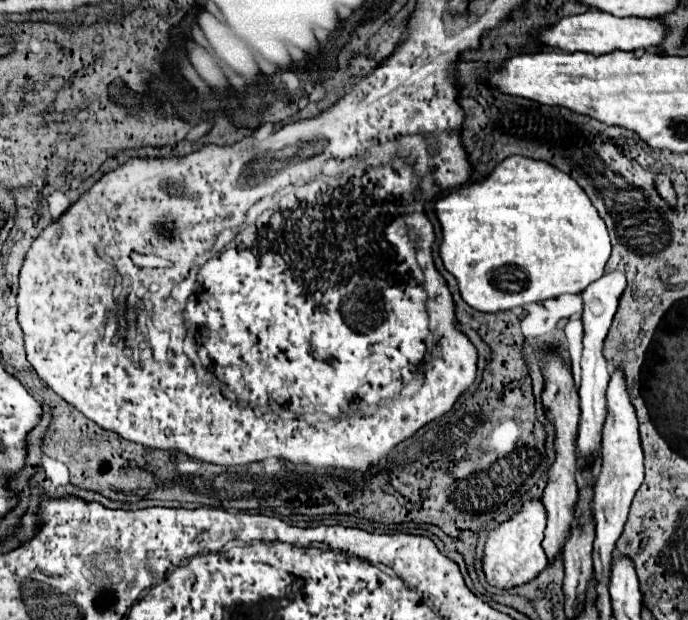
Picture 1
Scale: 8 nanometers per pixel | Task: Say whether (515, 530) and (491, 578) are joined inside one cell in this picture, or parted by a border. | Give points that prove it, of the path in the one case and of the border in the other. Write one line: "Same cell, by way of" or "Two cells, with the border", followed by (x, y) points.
Same cell, by way of (488, 571)

